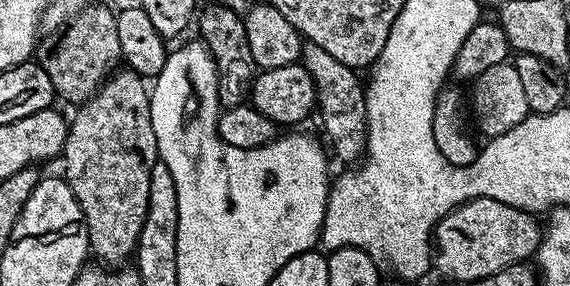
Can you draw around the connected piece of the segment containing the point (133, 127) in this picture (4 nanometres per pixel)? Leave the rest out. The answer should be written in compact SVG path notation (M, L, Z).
M116 70L109 75L108 79L100 85L100 89L96 91L83 104L75 109L76 117L71 117L68 125L68 137L64 143L64 151L62 153L62 161L64 160L63 179L68 181L70 190L74 194L74 198L78 198L78 206L84 215L84 224L88 228L88 247L91 255L97 256L99 263L104 266L120 266L125 263L124 260L133 255L136 251L136 243L140 237L142 230L142 222L146 218L146 206L150 198L150 170L154 170L154 166L158 163L158 153L156 151L156 139L154 138L154 126L150 118L150 106L153 101L150 99L150 88L146 83L145 77L140 76L137 72L131 70Z

